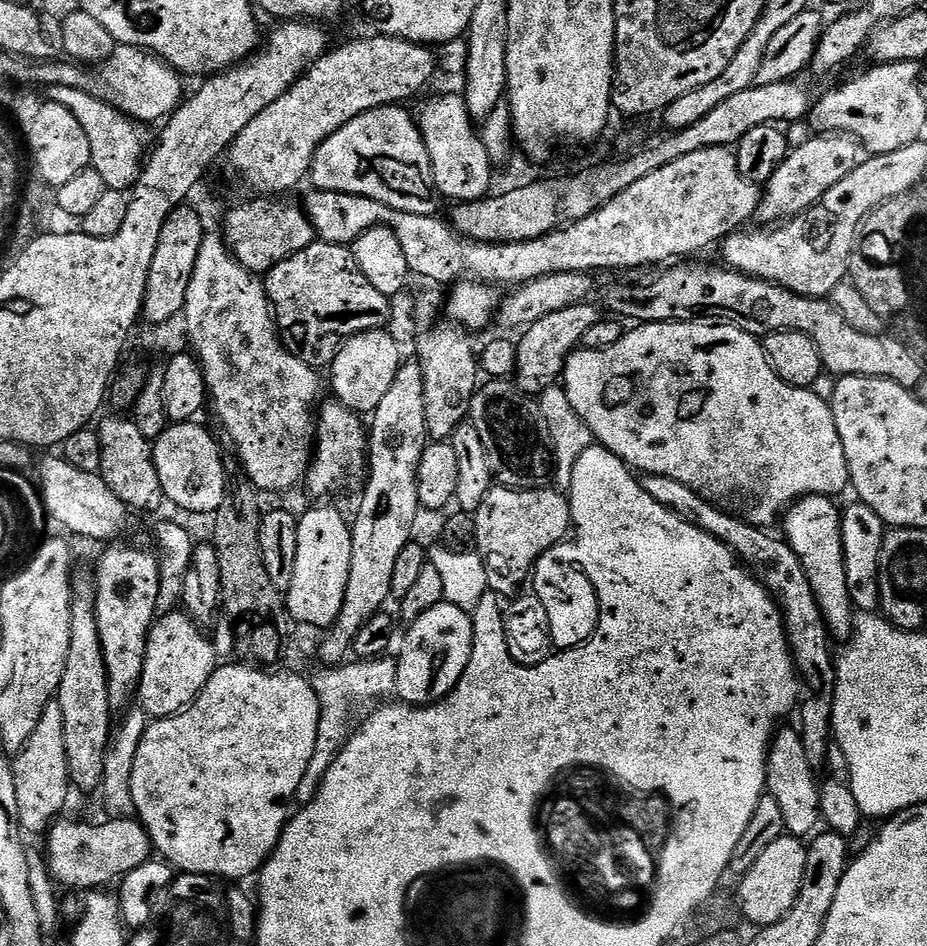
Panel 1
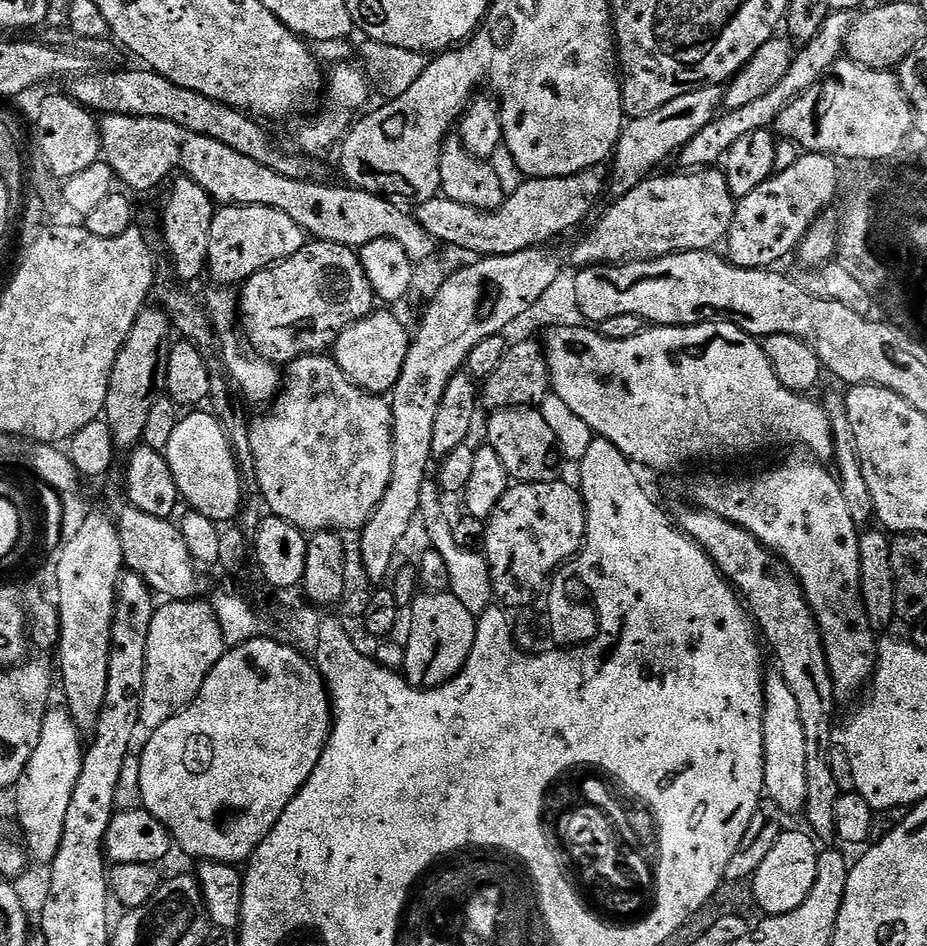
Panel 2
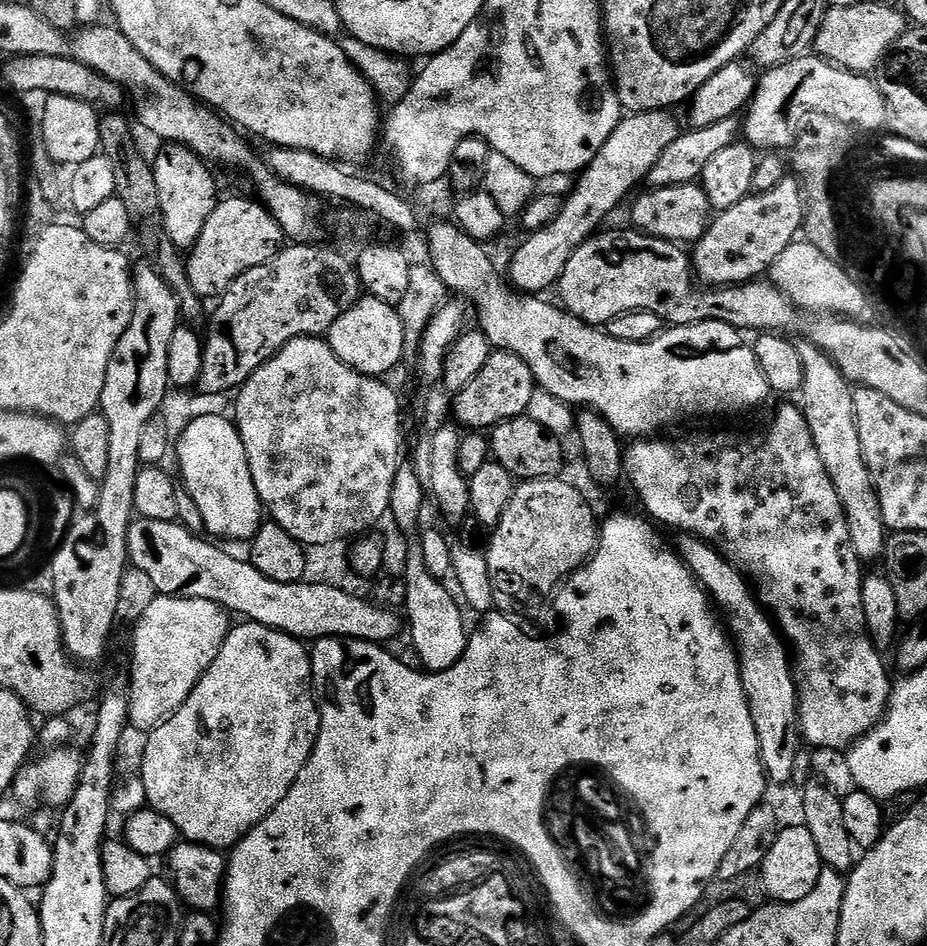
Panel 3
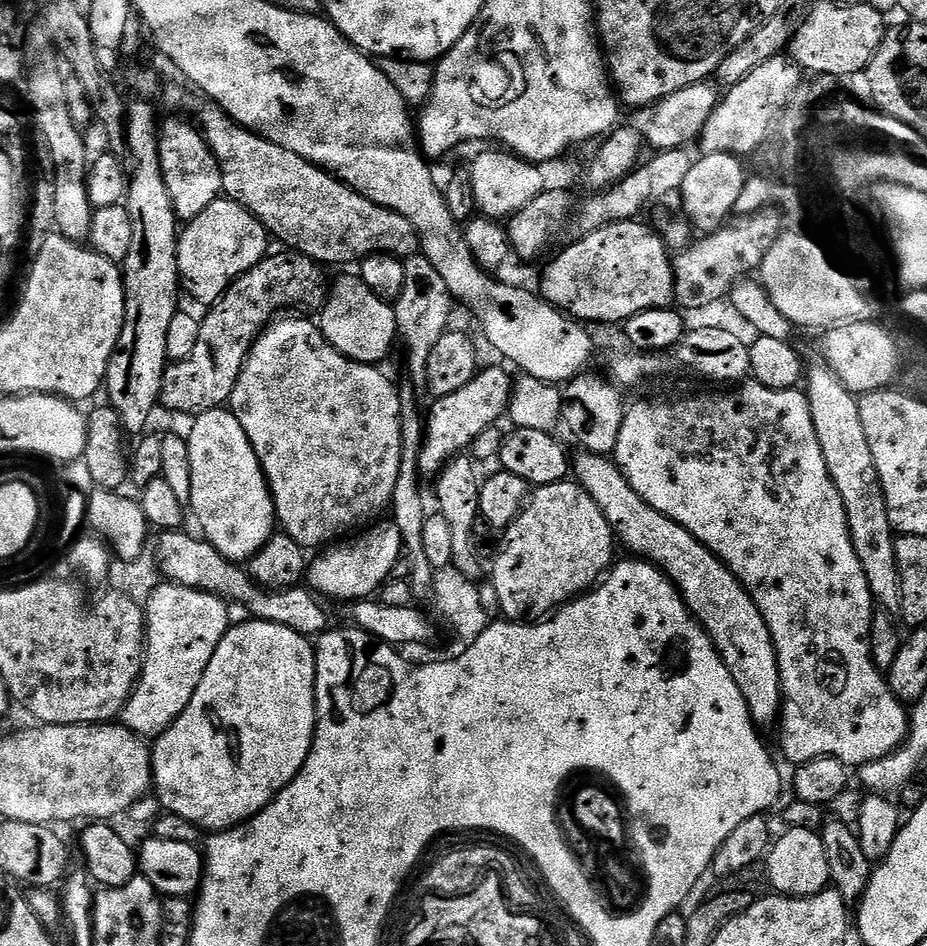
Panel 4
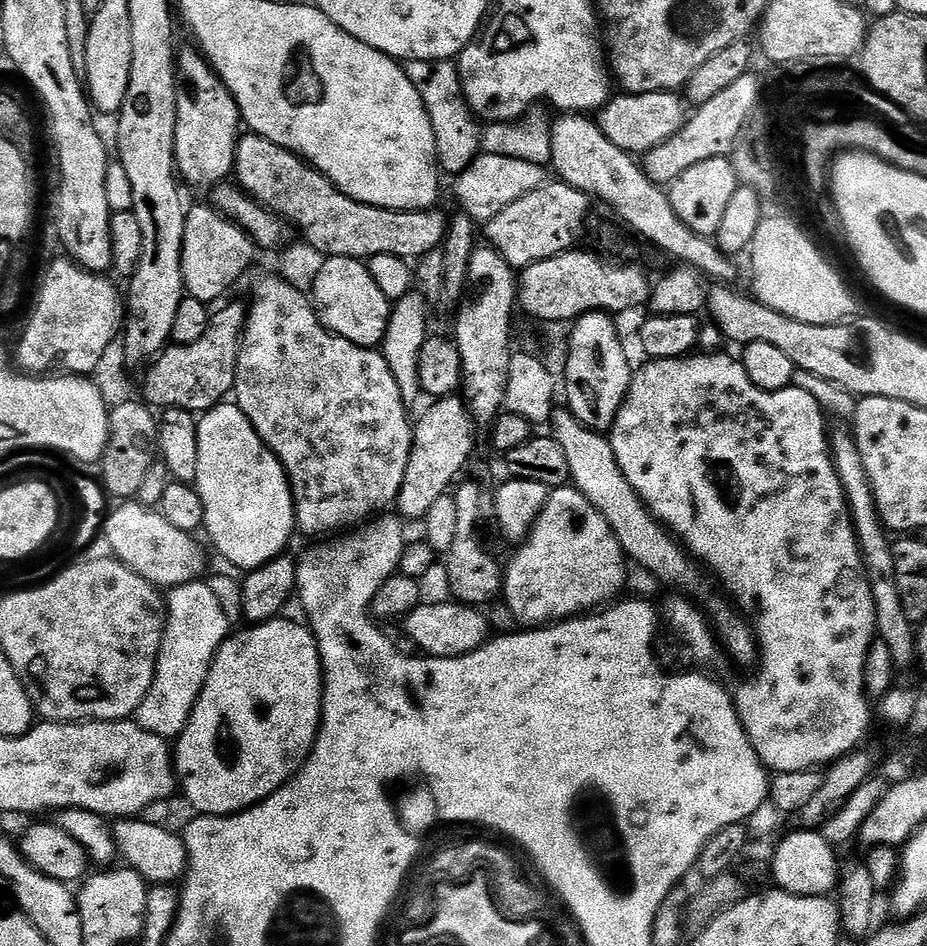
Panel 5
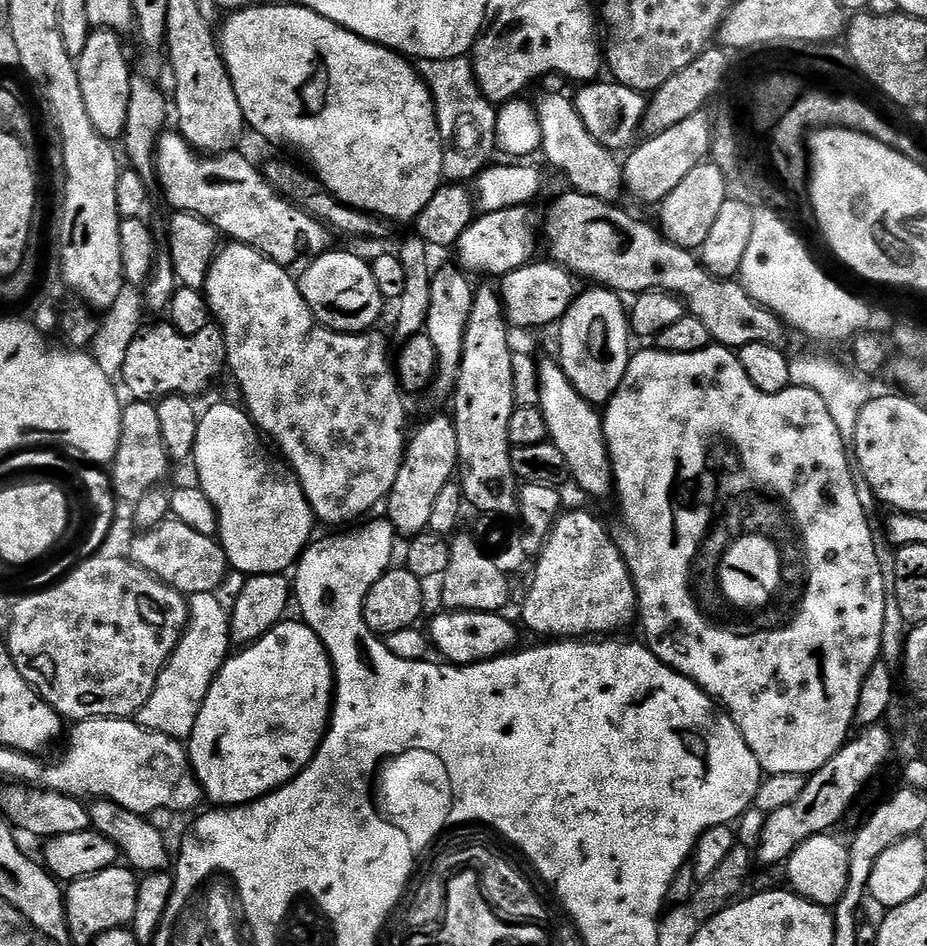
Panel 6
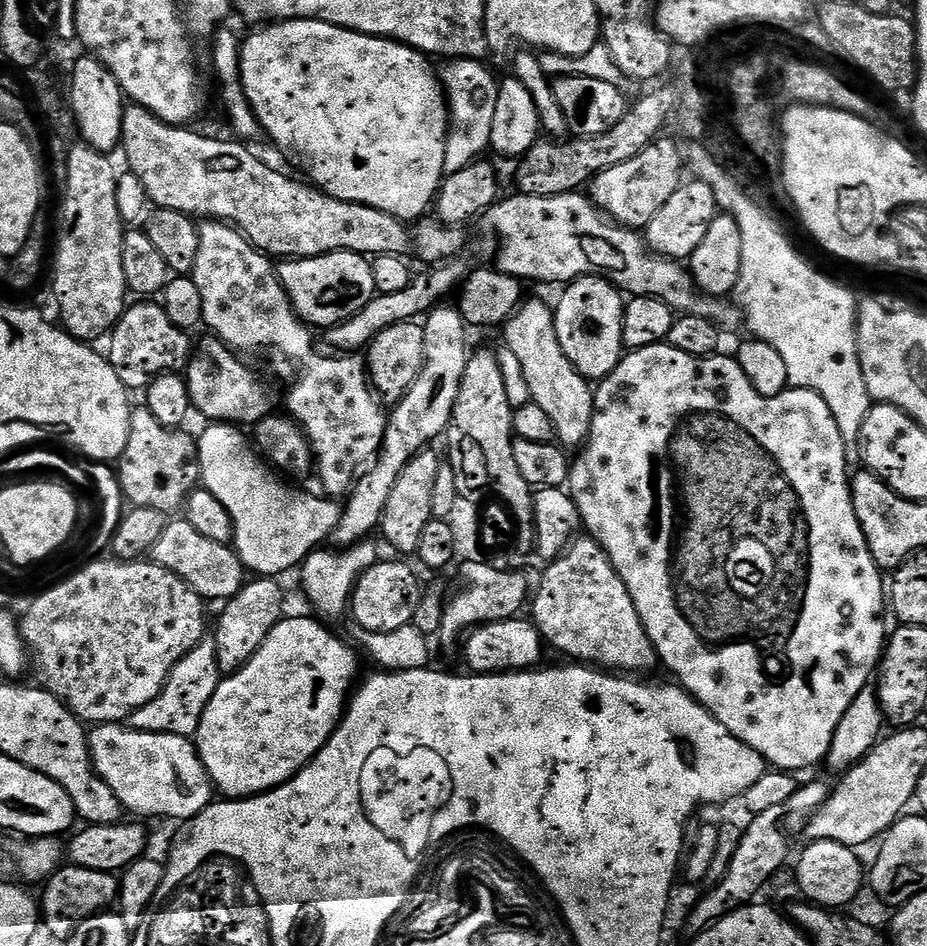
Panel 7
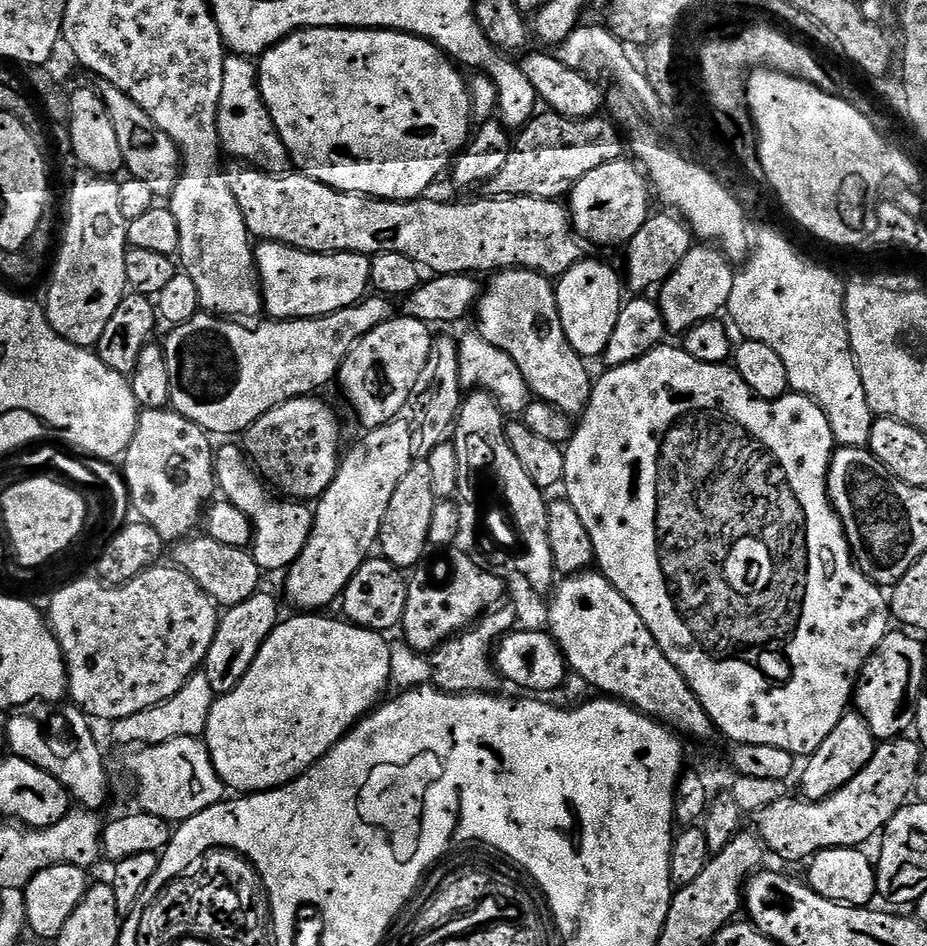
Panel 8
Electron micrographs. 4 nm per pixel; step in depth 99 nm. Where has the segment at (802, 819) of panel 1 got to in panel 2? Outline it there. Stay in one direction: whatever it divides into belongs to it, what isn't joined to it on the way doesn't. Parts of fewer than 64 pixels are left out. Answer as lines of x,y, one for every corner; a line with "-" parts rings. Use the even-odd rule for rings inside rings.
779,671
767,673
764,681
764,713
762,714
764,743
764,791
786,814
803,813
806,802
805,733
798,714
797,701
780,676

